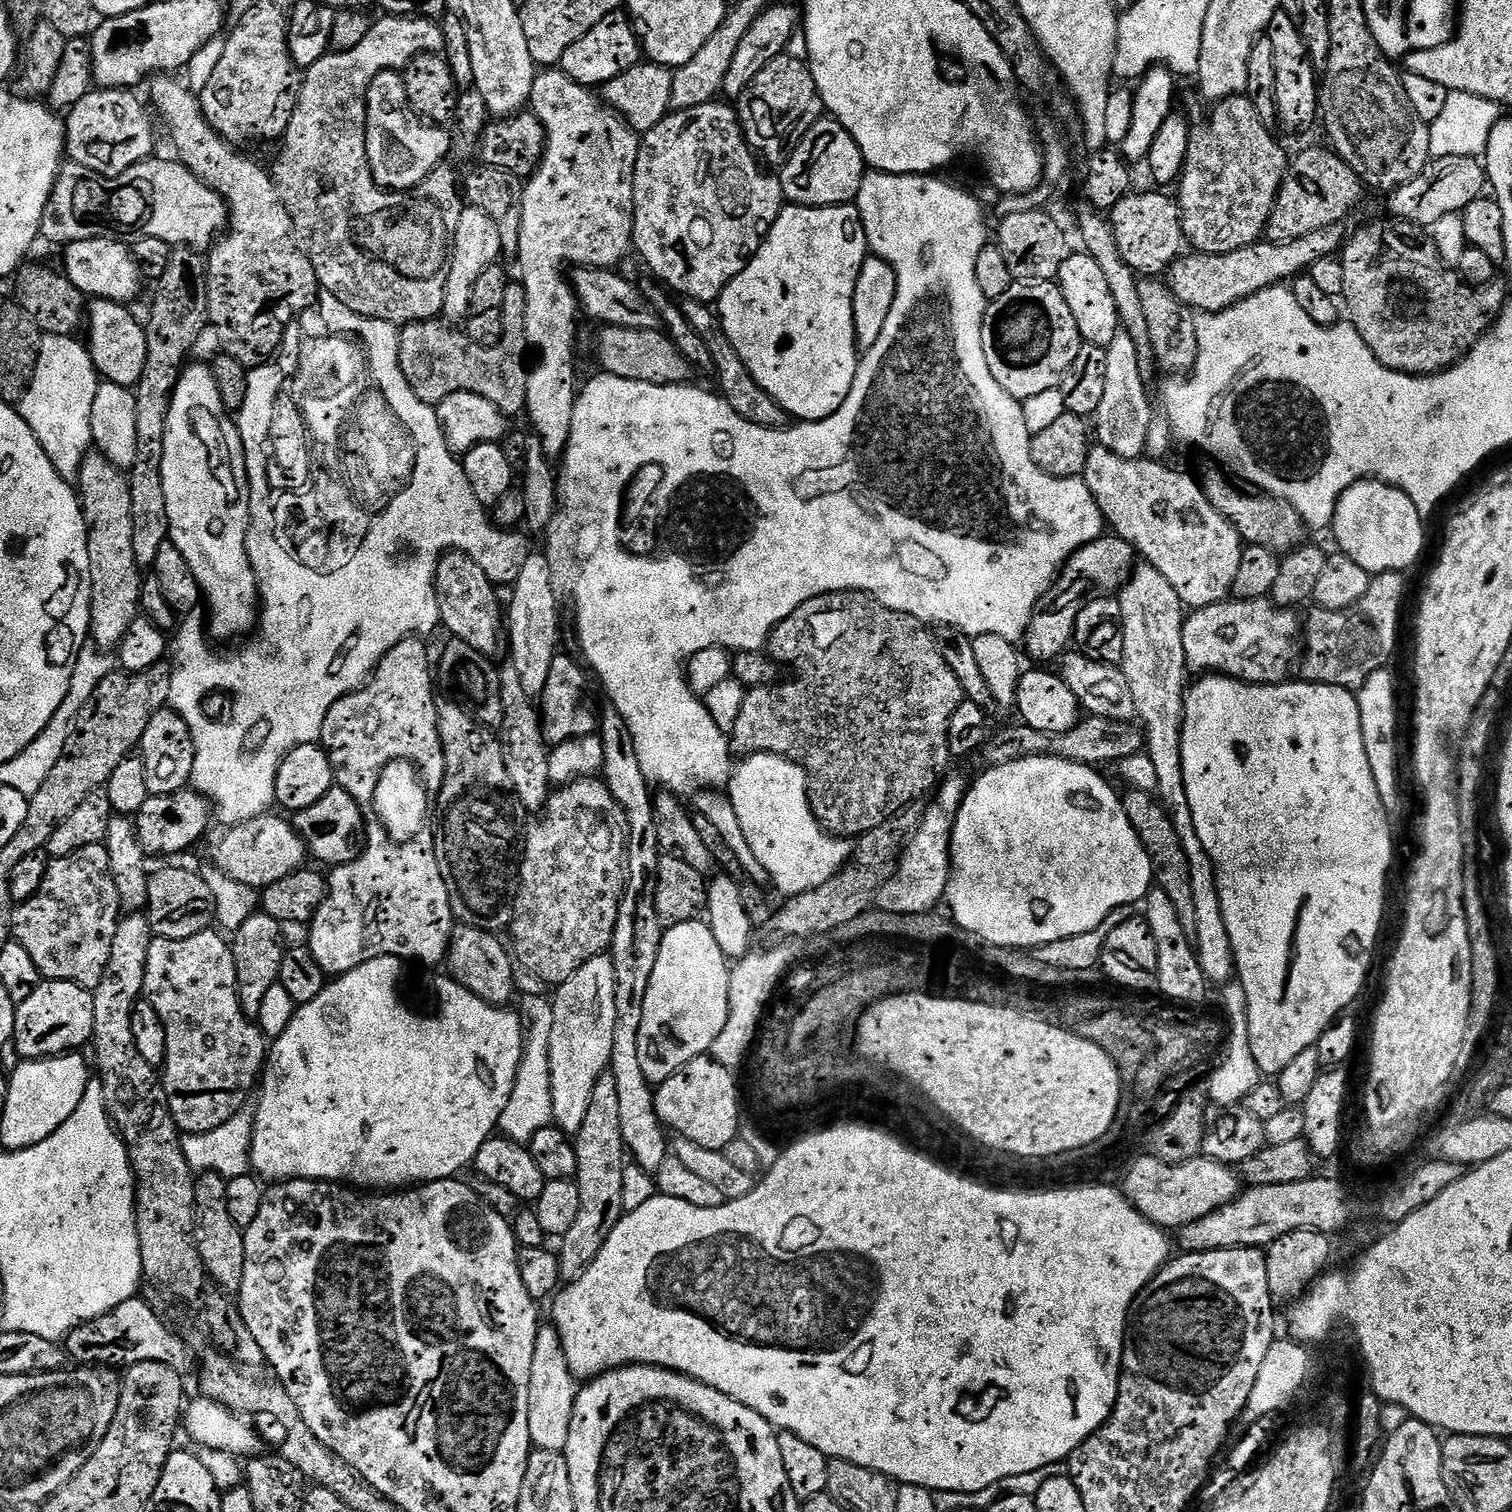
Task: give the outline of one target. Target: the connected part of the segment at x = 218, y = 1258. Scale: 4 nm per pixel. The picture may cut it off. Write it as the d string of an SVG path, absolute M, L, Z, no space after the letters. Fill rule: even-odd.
M204 1170L196 1176L194 1238L196 1249L204 1263L204 1271L208 1273L212 1283L225 1293L236 1294L242 1286L242 1270L246 1266L246 1246L242 1229L234 1226L226 1207L227 1185L228 1180L215 1170Z

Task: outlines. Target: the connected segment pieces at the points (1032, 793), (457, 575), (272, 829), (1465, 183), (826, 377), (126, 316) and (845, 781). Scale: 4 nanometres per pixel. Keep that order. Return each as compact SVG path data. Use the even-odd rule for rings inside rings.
M1027 756L997 768L988 768L973 784L971 781L964 793L964 801L952 831L952 871L948 877L946 893L946 904L952 907L951 919L957 926L965 928L976 936L977 941L986 944L1035 950L1062 938L1074 938L1074 934L1086 934L1086 930L1094 930L1094 926L1101 924L1106 914L1119 908L1136 906L1136 903L1139 905L1147 897L1154 887L1150 858L1134 826L1130 826L1130 818L1126 818L1121 793L1116 793L1096 772L1099 771L1093 765L1070 762L1057 756Z
M451 551L440 560L436 571L436 597L440 603L440 622L452 631L455 639L474 646L486 657L495 657L500 648L500 639L506 636L506 612L500 608L496 597L497 585L484 573L482 566L474 562L464 552Z
M265 814L241 824L231 825L225 831L228 833L216 844L219 867L248 888L263 890L266 886L274 886L274 882L305 867L304 839L296 833L296 825L291 819L276 815Z
M1451 156L1433 158L1427 166L1410 182L1398 186L1387 197L1388 208L1398 220L1409 220L1411 224L1431 226L1440 218L1463 212L1470 202L1486 192L1486 169L1477 157Z
M837 204L835 208L784 206L780 209L780 217L771 221L766 235L760 241L759 250L752 256L752 261L744 267L742 274L738 274L728 283L726 290L720 295L718 315L734 350L738 350L738 358L742 358L754 382L762 386L762 390L766 390L766 394L770 394L770 398L774 398L774 402L778 402L778 406L782 406L782 410L786 410L789 417L797 421L824 420L830 414L834 414L840 409L842 402L846 402L850 394L850 386L854 386L856 369L859 368L862 359L856 347L856 331L854 330L854 286L858 282L858 274L869 252L860 211L852 204Z
M93 299L86 308L86 347L92 356L96 371L107 383L135 389L146 366L145 325L136 321L131 307L113 300Z
M827 592L810 598L805 604L798 606L794 614L787 616L772 631L766 648L777 664L785 669L793 668L800 677L797 680L785 679L783 682L769 684L766 688L747 689L744 693L741 713L738 714L730 733L730 747L740 758L753 756L755 752L769 752L786 760L792 760L802 768L808 775L808 801L817 822L824 831L837 838L862 837L870 830L874 830L874 826L882 826L882 822L894 818L902 809L924 798L920 796L927 797L941 783L942 777L949 771L948 763L953 759L948 741L950 718L954 718L954 710L958 710L958 706L966 697L962 686L958 686L958 678L954 678L954 670L946 666L946 658L942 658L938 650L933 629L923 620L914 618L910 614L902 614L898 610L890 610L866 592Z

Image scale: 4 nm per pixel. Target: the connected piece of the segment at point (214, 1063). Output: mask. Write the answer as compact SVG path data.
M209 930L194 934L194 938L156 938L146 954L143 995L150 1006L158 1010L158 1018L162 1018L162 1026L166 1030L162 1069L166 1102L177 1128L189 1136L201 1136L210 1130L218 1130L218 1126L230 1122L234 1114L245 1111L247 1104L244 1103L252 1087L255 1084L257 1087L266 1063L266 1037L259 1023L253 1022L242 1010L232 945L219 934L219 931Z

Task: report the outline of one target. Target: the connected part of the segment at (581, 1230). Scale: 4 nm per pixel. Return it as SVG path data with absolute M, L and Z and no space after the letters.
M609 1070L599 1076L591 1094L590 1107L582 1126L574 1134L575 1157L578 1170L574 1177L579 1190L578 1215L570 1230L561 1237L559 1272L563 1283L578 1279L597 1257L598 1250L609 1237L610 1230L617 1225L625 1211L623 1208L623 1170L628 1160L627 1149L622 1138L622 1121L619 1116L619 1095L615 1079Z

